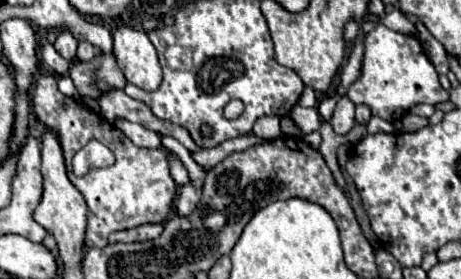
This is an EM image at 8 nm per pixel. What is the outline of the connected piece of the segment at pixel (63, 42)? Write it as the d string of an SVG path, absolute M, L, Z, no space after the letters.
M61 31L57 41L55 41L55 49L63 59L73 61L75 53L77 53L77 39L69 31Z

